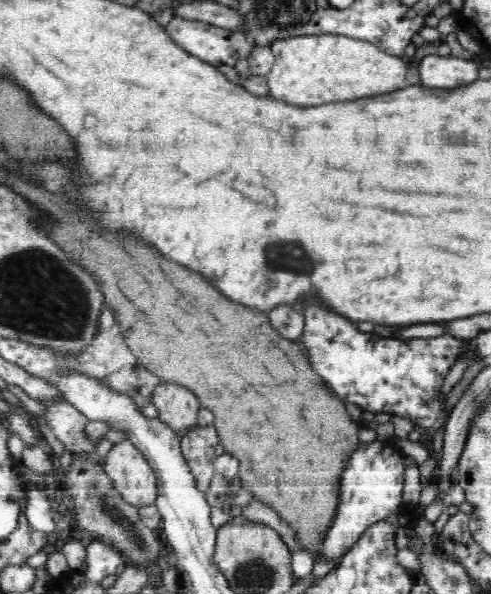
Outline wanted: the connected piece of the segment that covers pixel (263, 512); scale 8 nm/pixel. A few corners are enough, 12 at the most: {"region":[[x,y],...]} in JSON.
{"region":[[254,498],[242,507],[248,521],[276,530],[291,551],[302,546],[291,538],[290,528],[270,506]]}

